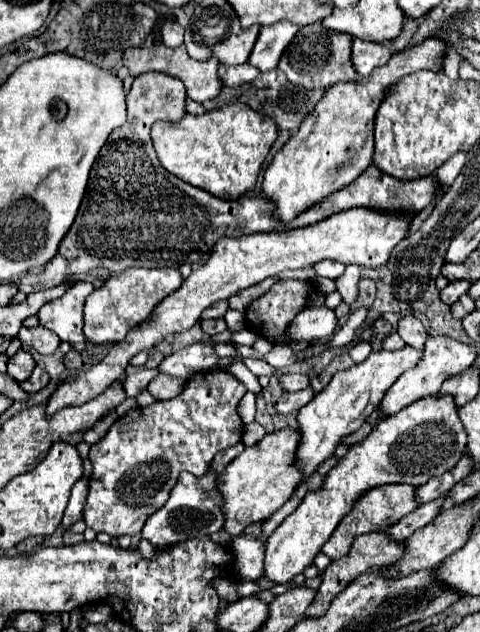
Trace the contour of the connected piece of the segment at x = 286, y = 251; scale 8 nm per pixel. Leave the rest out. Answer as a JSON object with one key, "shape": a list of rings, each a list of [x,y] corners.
{"shape":[[[356,206],[332,214],[330,218],[324,218],[324,222],[316,222],[314,226],[282,230],[282,232],[258,232],[242,238],[220,238],[220,242],[214,244],[208,262],[196,268],[182,282],[178,290],[168,294],[160,302],[160,306],[154,308],[154,314],[150,314],[150,318],[146,318],[146,322],[138,326],[138,330],[132,330],[130,334],[126,334],[122,342],[116,342],[100,362],[88,368],[88,372],[72,374],[66,380],[58,382],[58,386],[54,388],[54,392],[46,402],[46,416],[54,414],[60,408],[80,406],[96,398],[100,392],[104,392],[110,384],[114,384],[124,374],[130,360],[138,352],[156,348],[170,334],[180,334],[190,330],[200,320],[204,308],[212,306],[218,300],[228,300],[236,292],[254,286],[266,278],[272,278],[282,270],[314,266],[316,262],[322,262],[326,258],[340,260],[344,264],[356,264],[360,268],[384,266],[394,246],[408,236],[410,224],[412,224],[412,214],[390,214],[374,208]]]}

